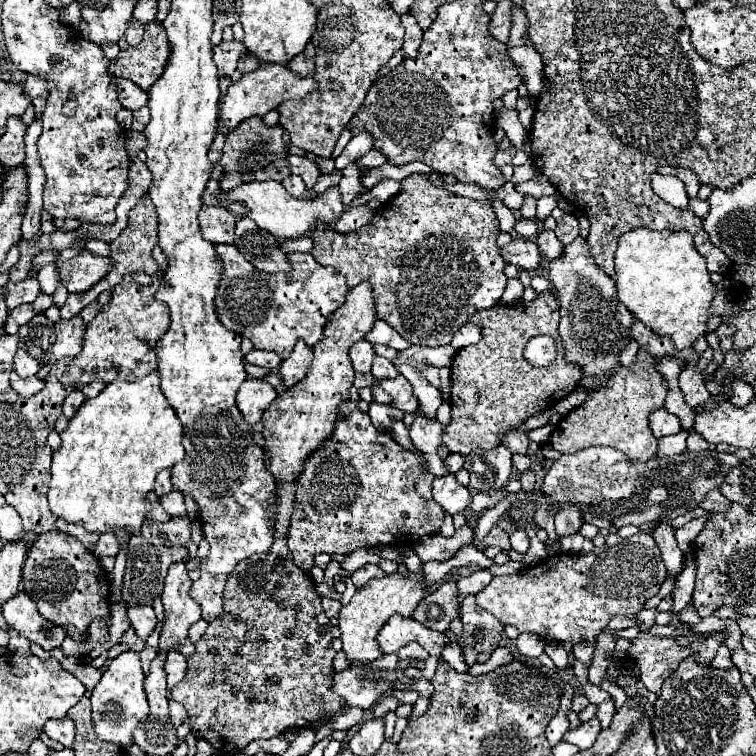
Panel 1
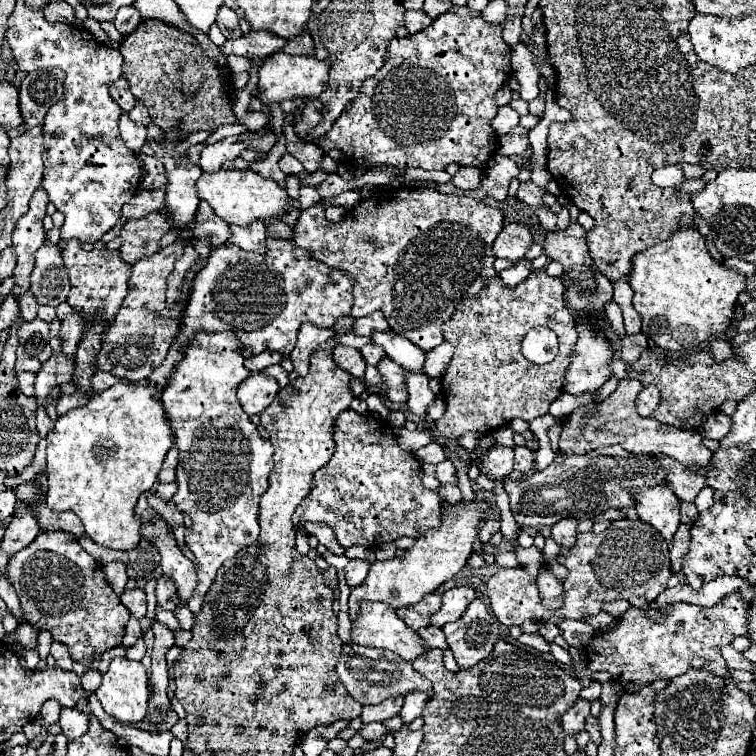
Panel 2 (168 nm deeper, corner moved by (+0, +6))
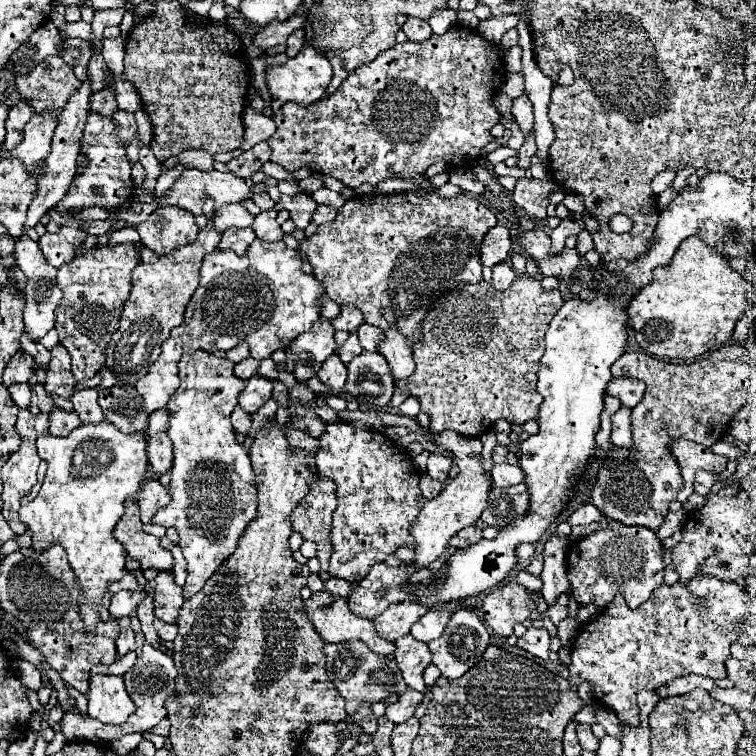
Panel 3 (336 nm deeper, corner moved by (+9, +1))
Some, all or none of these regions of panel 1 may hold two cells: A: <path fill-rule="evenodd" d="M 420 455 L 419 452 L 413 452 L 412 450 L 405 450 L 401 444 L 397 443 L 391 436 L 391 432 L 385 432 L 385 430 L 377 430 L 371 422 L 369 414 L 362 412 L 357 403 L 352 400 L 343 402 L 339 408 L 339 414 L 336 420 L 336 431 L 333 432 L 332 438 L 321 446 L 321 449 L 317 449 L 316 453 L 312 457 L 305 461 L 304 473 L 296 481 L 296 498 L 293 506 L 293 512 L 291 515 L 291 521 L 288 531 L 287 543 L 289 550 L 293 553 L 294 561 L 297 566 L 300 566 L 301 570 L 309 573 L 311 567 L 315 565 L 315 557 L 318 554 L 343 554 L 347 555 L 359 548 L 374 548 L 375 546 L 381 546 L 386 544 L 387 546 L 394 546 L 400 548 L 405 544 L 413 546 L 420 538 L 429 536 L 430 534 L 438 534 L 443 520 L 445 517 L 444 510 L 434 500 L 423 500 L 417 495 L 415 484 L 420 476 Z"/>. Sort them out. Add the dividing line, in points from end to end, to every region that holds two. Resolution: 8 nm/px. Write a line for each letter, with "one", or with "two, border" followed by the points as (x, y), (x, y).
A: one

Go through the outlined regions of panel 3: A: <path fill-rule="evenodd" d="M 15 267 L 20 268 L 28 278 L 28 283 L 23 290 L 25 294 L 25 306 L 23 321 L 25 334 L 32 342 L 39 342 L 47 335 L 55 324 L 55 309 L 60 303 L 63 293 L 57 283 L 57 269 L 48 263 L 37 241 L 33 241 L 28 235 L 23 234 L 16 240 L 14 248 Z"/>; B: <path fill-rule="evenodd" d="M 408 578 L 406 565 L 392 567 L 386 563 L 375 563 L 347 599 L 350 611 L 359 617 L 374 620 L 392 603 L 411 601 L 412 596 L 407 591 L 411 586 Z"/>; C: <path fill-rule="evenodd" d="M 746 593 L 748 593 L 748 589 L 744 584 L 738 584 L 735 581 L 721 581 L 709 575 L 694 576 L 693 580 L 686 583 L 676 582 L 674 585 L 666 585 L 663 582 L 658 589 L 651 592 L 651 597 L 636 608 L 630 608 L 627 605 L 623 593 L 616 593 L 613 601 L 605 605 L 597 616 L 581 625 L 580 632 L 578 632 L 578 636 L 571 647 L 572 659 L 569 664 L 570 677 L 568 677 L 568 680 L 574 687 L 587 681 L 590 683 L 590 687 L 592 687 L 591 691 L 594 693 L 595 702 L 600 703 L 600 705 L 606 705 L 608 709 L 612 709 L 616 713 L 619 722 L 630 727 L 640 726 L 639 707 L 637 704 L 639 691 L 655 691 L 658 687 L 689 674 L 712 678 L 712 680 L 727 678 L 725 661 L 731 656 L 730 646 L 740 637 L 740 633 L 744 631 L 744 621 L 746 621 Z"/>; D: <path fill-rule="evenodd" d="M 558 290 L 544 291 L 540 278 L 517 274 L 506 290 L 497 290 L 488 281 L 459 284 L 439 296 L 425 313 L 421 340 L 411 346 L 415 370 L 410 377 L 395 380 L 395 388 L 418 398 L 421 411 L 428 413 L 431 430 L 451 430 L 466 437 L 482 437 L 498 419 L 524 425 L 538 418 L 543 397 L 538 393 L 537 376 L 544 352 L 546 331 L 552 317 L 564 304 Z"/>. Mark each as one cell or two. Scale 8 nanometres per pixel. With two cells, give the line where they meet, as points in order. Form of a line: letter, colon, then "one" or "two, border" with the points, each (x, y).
A: one
B: one
C: one
D: one

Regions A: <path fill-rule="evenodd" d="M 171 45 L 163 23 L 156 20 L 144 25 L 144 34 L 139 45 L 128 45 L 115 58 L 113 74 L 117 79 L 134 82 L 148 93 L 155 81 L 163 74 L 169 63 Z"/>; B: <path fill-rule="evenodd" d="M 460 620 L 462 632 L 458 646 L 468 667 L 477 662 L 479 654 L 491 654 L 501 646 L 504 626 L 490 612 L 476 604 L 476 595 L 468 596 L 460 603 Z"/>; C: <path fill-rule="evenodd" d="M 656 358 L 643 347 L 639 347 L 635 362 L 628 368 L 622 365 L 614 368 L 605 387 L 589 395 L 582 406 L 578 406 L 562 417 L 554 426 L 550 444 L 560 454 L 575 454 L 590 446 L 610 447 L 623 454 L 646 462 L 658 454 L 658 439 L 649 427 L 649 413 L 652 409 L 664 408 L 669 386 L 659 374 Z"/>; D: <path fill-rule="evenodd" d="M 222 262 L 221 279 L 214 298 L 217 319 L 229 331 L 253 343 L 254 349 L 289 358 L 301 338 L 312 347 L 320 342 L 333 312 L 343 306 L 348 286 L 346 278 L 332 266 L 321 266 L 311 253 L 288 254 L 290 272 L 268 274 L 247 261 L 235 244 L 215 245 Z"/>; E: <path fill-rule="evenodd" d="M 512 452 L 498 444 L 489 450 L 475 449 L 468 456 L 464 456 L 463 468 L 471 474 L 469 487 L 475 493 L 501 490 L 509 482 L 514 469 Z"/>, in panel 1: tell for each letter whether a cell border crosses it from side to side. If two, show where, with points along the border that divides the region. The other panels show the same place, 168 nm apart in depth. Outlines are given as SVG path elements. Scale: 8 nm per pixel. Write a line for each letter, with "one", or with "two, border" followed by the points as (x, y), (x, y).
A: one
B: one
C: one
D: one
E: one

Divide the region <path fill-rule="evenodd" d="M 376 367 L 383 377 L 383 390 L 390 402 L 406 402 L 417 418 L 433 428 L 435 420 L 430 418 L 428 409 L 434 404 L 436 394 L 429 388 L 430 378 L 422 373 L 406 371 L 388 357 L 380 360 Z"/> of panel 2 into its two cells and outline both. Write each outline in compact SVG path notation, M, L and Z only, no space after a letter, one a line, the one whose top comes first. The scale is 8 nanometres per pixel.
M388 357L379 361L377 370L383 377L383 390L390 402L407 402L409 394L407 393L406 370L400 364L393 363Z
M406 371L405 379L407 393L409 394L406 406L409 406L409 410L417 416L417 418L421 418L427 426L433 428L435 420L430 418L428 409L429 405L434 404L436 394L429 388L430 378L422 373Z

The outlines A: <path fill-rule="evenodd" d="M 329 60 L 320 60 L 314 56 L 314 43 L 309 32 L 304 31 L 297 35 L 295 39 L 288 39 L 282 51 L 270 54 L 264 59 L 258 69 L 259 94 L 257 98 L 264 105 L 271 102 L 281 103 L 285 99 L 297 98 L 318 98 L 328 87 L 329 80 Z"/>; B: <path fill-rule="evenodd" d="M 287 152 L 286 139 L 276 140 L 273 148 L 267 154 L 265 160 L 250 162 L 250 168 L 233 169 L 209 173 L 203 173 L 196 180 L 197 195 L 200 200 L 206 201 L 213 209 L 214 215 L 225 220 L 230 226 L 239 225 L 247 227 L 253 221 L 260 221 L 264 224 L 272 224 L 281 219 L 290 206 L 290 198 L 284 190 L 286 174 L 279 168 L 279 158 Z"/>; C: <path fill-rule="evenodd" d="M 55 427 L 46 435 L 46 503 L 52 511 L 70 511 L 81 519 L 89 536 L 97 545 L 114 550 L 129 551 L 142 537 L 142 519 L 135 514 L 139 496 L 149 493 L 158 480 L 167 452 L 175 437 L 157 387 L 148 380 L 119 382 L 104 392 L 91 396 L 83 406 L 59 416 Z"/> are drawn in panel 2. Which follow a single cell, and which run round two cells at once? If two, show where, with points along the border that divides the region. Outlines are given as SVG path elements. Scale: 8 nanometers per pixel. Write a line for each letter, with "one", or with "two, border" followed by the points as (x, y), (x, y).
A: two, border (282, 51), (291, 54), (313, 55)
B: two, border (249, 169), (256, 171), (263, 177), (270, 177), (283, 190)
C: one

